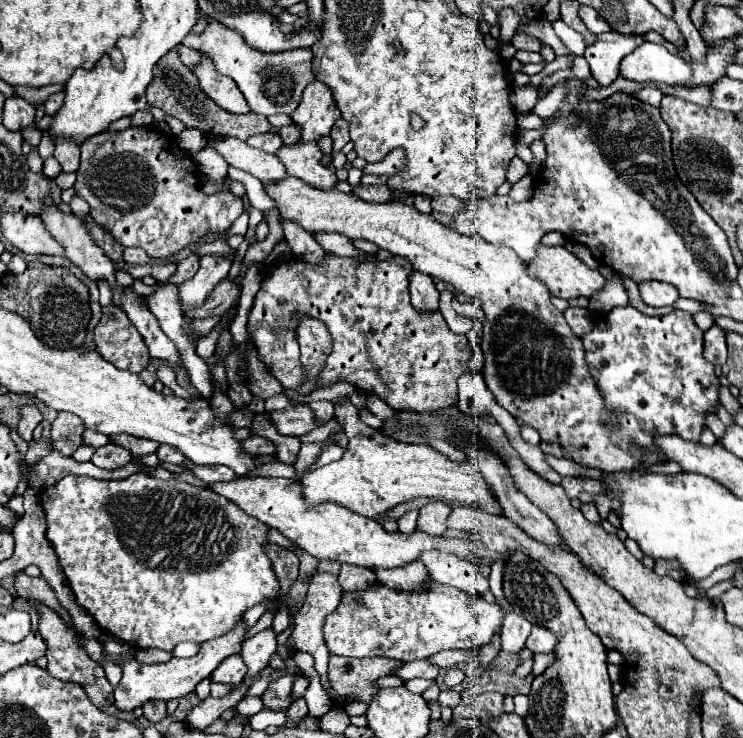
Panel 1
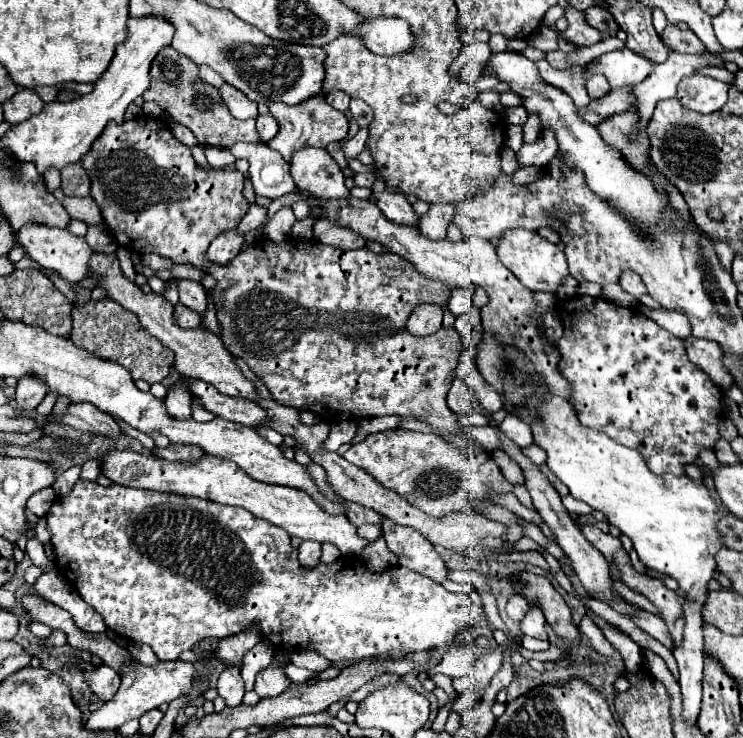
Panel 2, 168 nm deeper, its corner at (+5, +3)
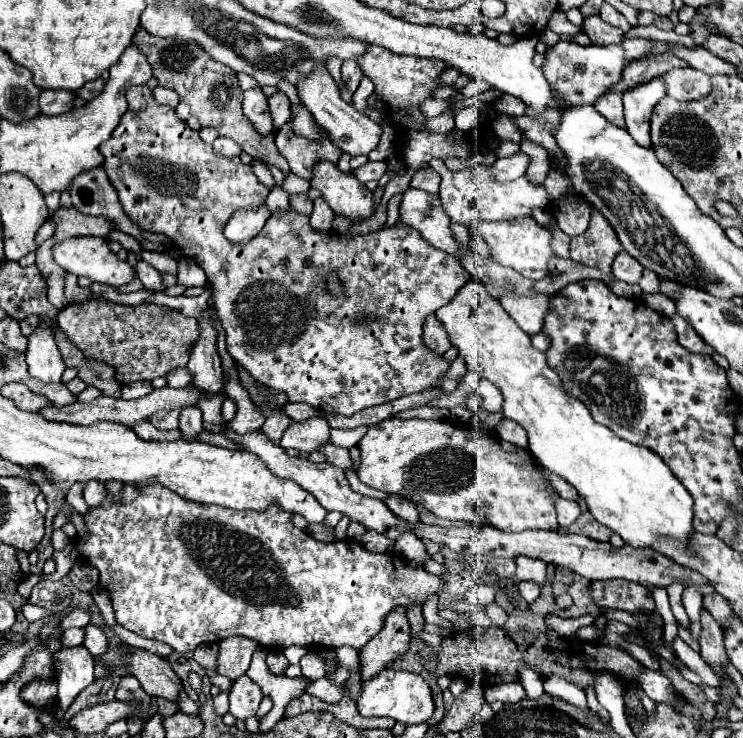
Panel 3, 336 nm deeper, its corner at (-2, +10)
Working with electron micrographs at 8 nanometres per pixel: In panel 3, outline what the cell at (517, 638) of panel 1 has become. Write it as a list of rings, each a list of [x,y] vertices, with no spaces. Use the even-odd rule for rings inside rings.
[[[521,581],[519,585],[519,593],[521,593],[521,599],[525,601],[525,603],[533,603],[537,597],[539,597],[539,585],[535,583],[535,581]]]

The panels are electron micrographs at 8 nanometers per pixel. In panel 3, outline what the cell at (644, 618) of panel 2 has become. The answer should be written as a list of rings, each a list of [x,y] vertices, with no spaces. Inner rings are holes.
[[[675,637],[675,641],[673,641],[673,649],[675,649],[675,655],[691,669],[691,671],[695,671],[701,679],[703,679],[703,683],[707,683],[707,685],[711,685],[711,687],[721,687],[723,683],[719,681],[719,677],[715,675],[715,671],[703,661],[703,657],[699,655],[699,653],[695,653],[689,645],[685,645],[679,637]]]

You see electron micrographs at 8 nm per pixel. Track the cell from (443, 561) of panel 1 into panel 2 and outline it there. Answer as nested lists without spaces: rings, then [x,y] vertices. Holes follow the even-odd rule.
[[[392,520],[382,522],[382,534],[388,548],[398,554],[400,566],[406,566],[414,572],[420,572],[434,582],[448,580],[448,566],[434,550],[432,542],[428,542],[420,532],[412,528],[402,528],[400,524],[392,524]]]

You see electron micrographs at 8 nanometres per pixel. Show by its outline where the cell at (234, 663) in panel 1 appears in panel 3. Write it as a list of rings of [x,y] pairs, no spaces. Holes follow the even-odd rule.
[[[243,675],[231,687],[231,695],[229,695],[231,711],[229,713],[241,721],[255,717],[255,713],[261,705],[261,699],[263,699],[263,693],[261,693],[259,685],[253,683],[247,675]]]

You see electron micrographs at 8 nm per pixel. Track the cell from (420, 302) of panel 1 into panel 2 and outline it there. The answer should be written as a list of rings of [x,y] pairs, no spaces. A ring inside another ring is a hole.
[[[418,304],[410,318],[408,318],[408,332],[416,334],[416,336],[426,336],[432,332],[438,332],[438,328],[442,326],[442,314],[444,310],[438,304]]]

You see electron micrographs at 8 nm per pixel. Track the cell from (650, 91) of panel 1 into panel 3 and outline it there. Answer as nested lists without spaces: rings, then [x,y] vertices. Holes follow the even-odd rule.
[[[517,153],[513,157],[497,157],[495,163],[491,165],[491,171],[493,171],[491,179],[499,181],[499,183],[519,179],[519,177],[525,175],[527,165],[529,165],[529,161],[523,153]]]

